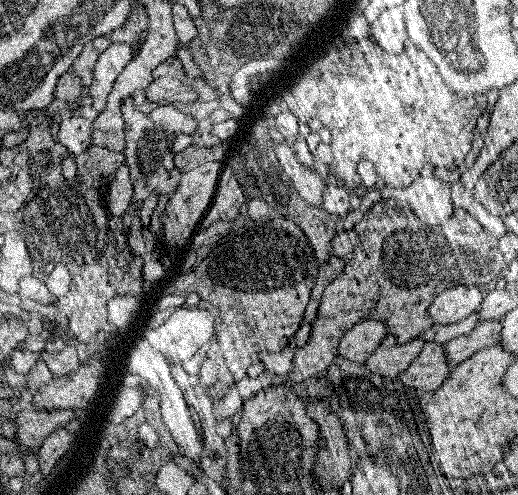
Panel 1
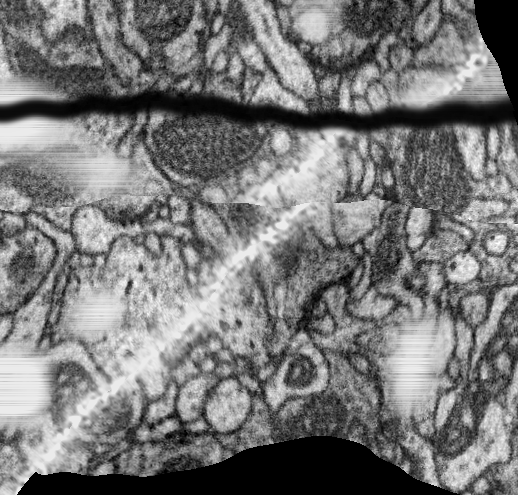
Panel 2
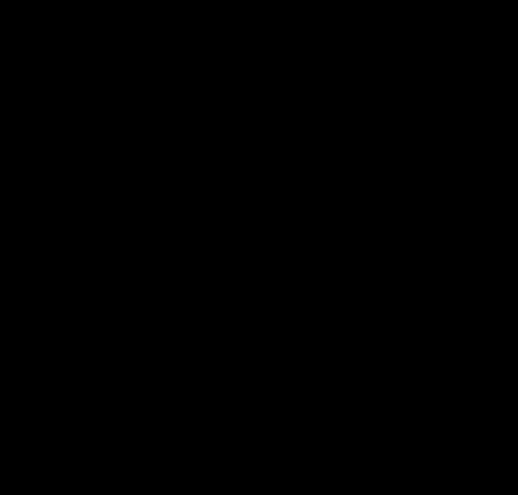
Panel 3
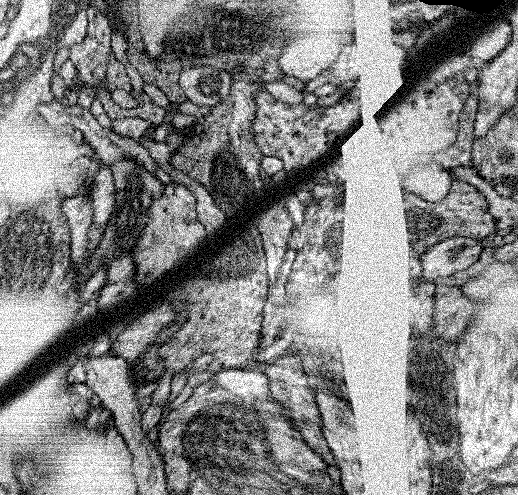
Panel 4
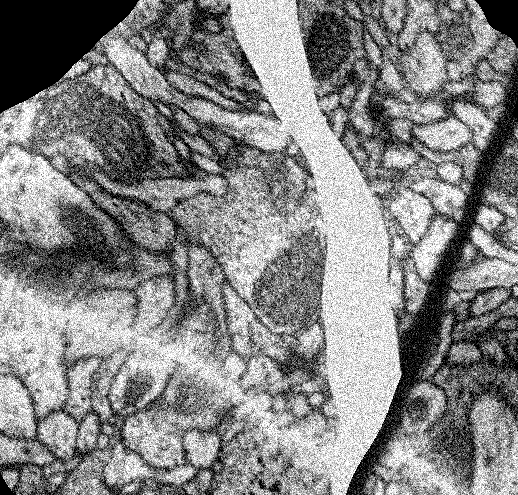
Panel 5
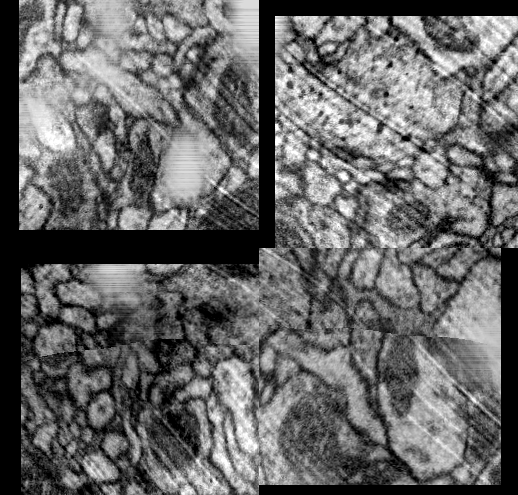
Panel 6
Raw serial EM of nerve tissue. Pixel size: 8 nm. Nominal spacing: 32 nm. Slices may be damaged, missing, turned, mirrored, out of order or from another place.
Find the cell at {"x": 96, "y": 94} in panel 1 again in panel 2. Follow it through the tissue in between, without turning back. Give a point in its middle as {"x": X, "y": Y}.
{"x": 443, "y": 343}

